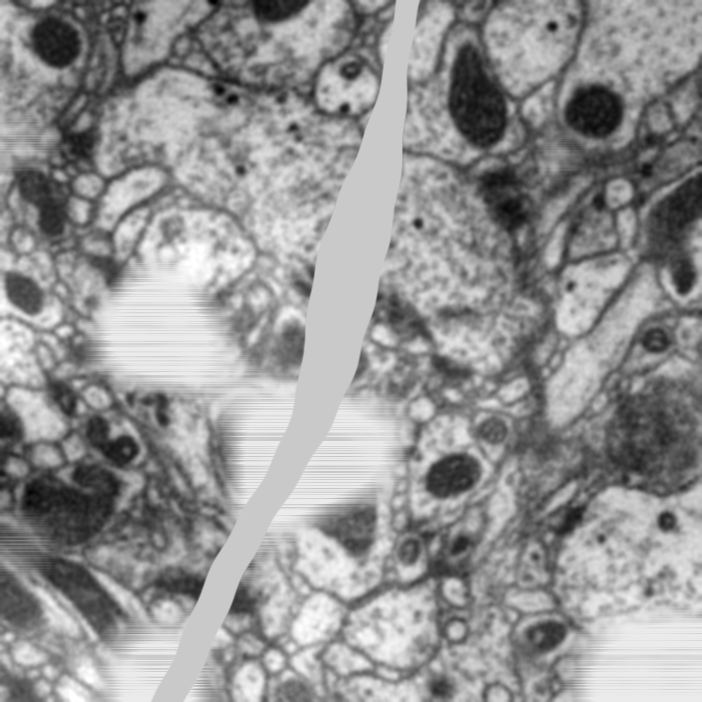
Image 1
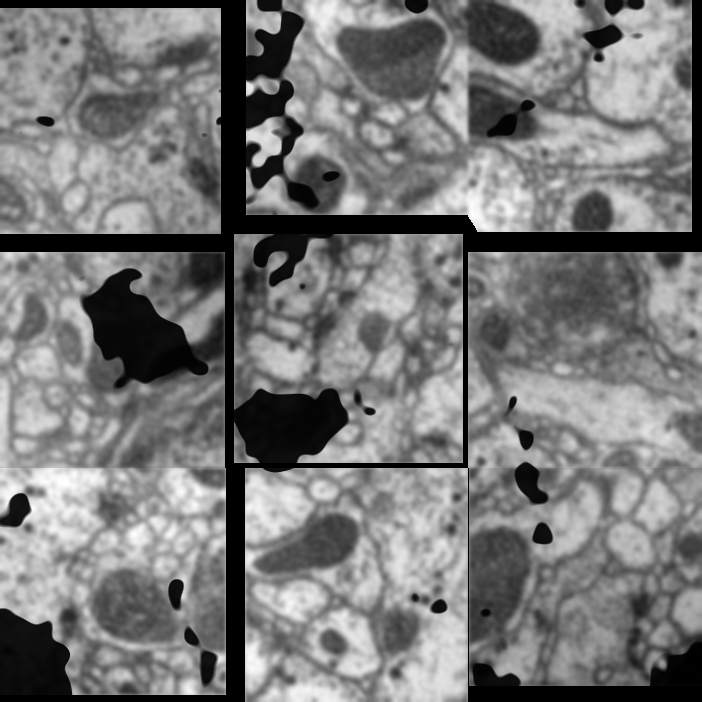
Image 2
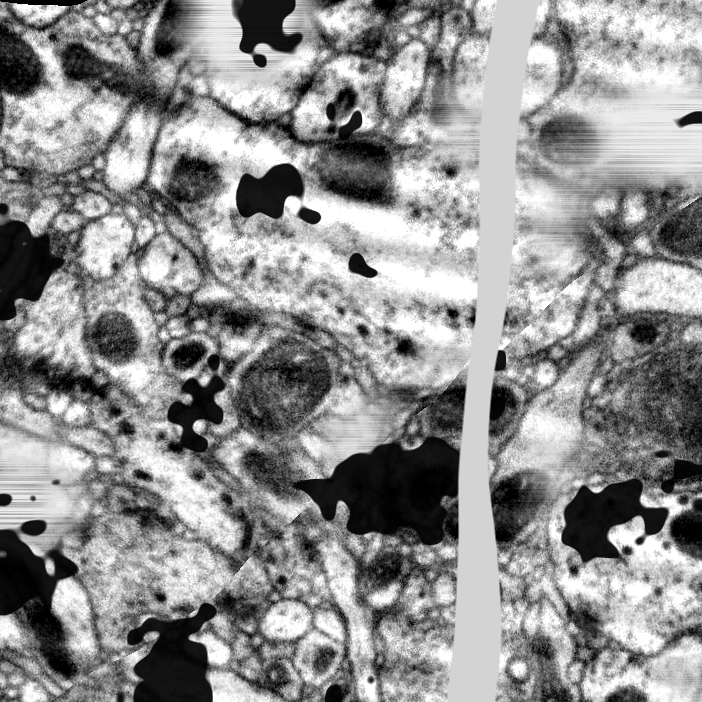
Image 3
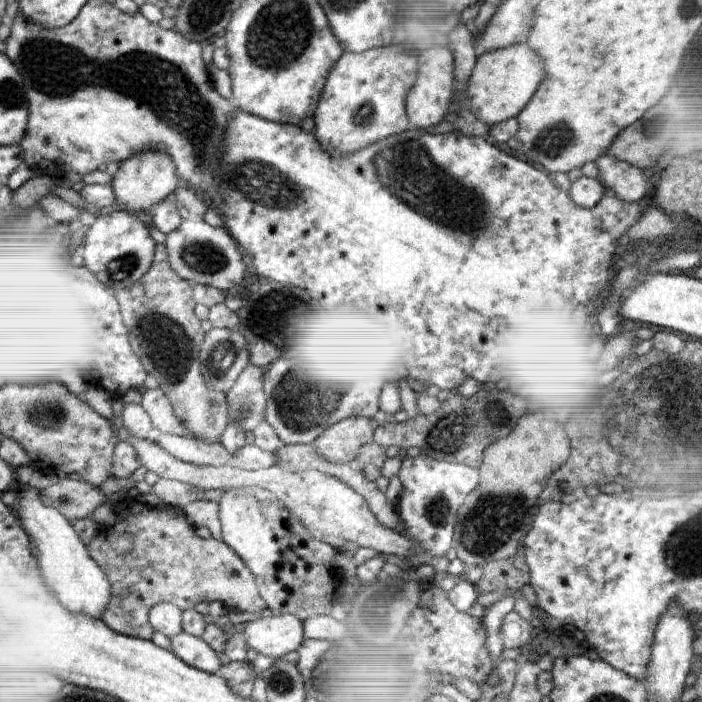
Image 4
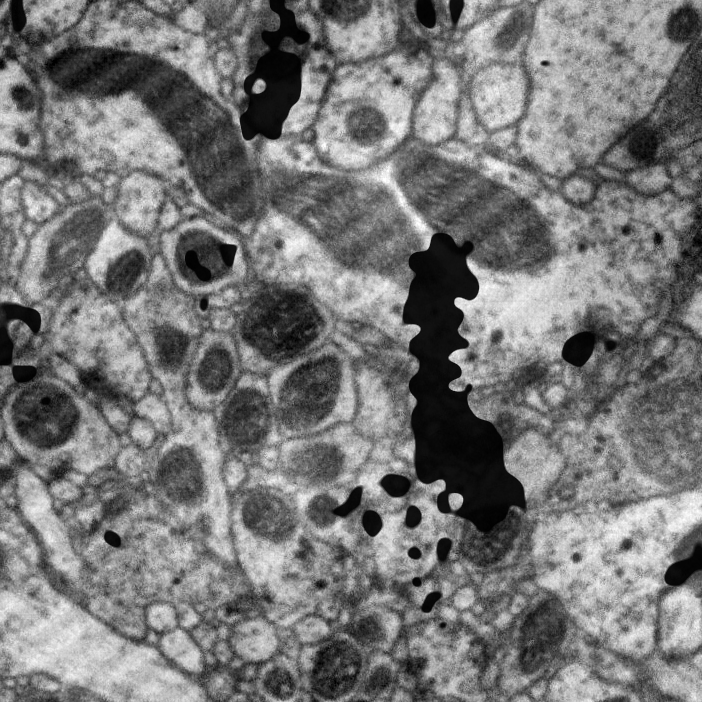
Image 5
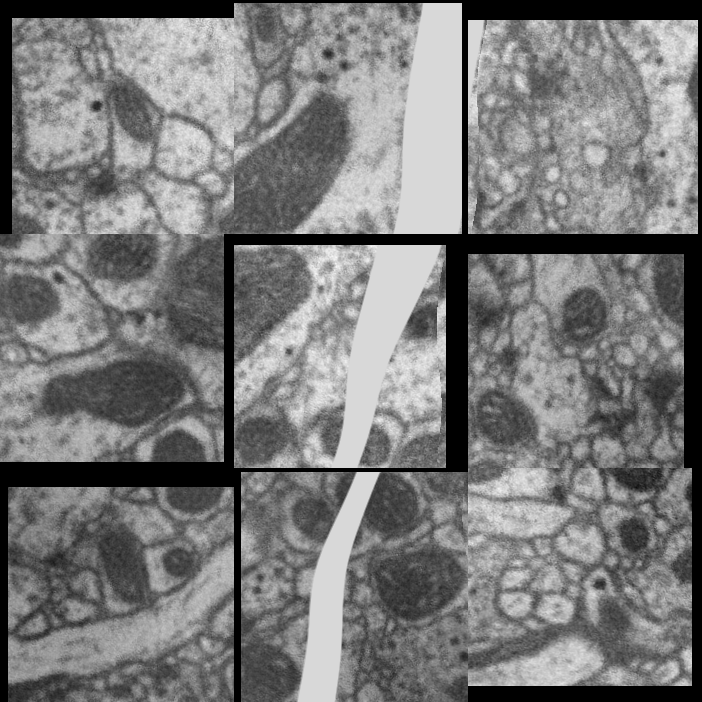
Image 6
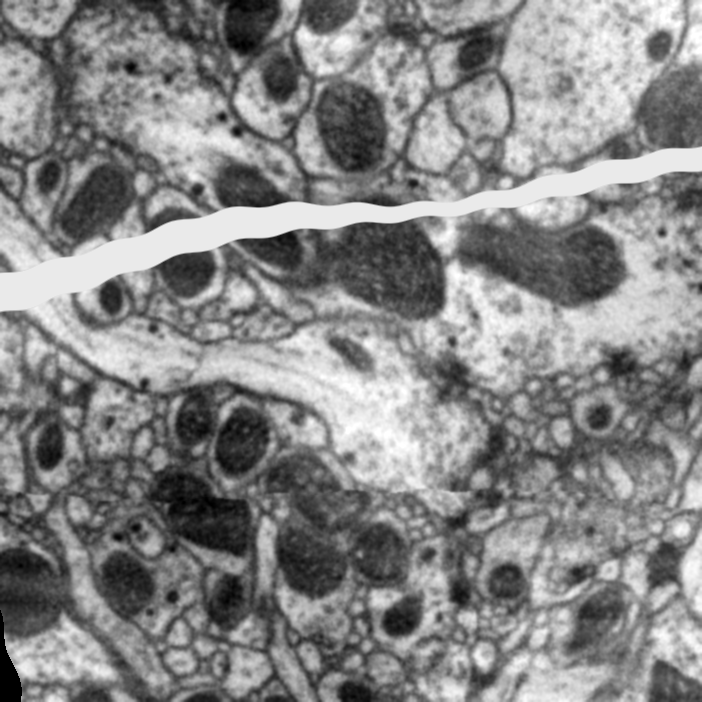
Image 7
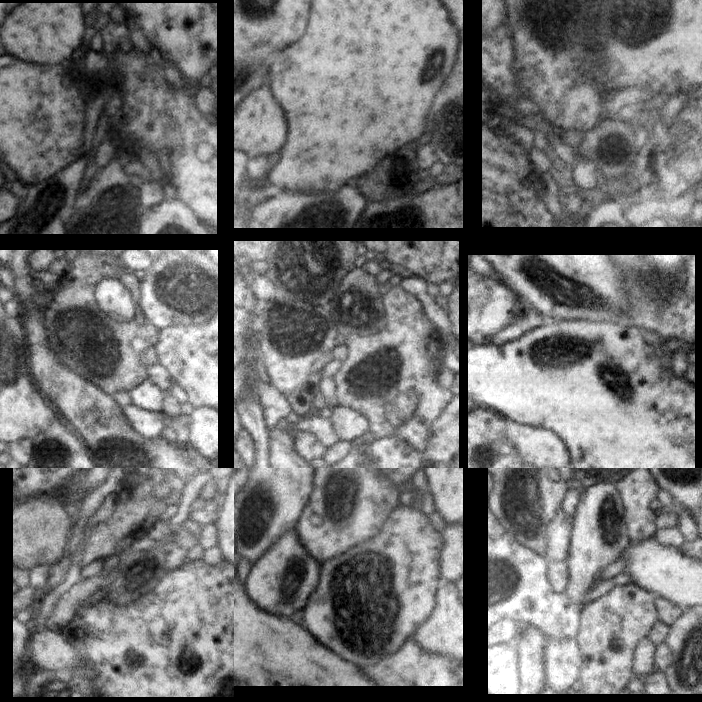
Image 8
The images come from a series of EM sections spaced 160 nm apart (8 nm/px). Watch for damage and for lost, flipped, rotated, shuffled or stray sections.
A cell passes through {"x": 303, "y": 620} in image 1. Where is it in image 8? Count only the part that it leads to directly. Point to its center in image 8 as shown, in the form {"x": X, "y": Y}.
{"x": 210, "y": 433}

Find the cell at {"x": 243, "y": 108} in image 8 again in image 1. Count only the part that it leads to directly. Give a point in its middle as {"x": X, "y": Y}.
{"x": 530, "y": 35}

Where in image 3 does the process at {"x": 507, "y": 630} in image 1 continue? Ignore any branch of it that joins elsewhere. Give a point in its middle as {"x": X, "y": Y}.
{"x": 423, "y": 672}

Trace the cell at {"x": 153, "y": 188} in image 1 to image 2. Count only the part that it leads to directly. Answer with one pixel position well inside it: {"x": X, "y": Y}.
{"x": 285, "y": 361}

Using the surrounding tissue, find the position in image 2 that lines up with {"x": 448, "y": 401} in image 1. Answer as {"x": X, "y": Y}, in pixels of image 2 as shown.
{"x": 128, "y": 499}

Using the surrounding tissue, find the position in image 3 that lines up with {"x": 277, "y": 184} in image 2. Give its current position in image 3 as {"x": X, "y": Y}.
{"x": 593, "y": 93}

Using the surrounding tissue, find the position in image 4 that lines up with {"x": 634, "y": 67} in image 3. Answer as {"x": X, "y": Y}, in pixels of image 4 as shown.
{"x": 617, "y": 58}

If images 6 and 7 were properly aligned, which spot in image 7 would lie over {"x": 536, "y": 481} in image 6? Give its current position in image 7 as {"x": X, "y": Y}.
{"x": 297, "y": 608}

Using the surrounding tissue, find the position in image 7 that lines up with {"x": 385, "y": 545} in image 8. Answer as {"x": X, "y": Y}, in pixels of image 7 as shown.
{"x": 373, "y": 76}

